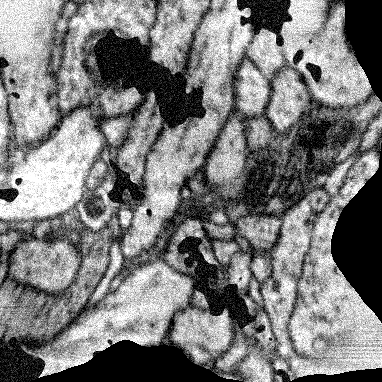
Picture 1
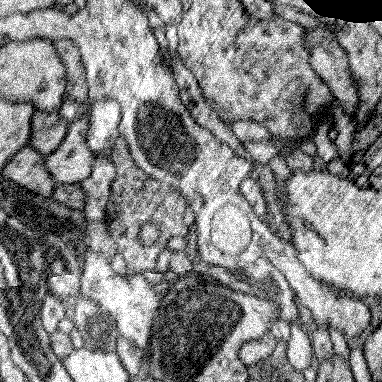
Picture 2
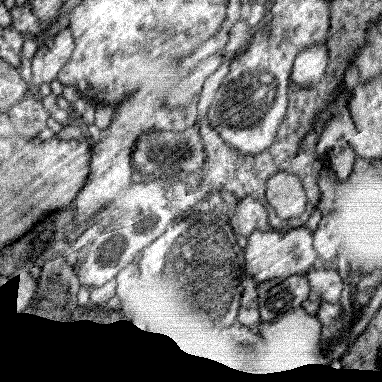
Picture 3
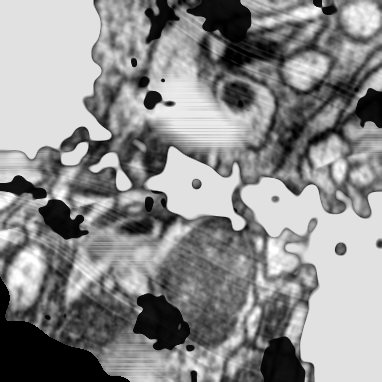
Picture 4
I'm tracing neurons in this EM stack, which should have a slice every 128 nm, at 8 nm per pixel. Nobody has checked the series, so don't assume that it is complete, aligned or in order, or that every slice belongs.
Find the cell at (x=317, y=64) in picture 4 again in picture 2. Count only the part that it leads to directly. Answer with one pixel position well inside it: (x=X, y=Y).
(x=103, y=117)

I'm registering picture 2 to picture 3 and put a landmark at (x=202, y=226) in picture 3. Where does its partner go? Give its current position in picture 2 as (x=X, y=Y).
(x=196, y=277)

